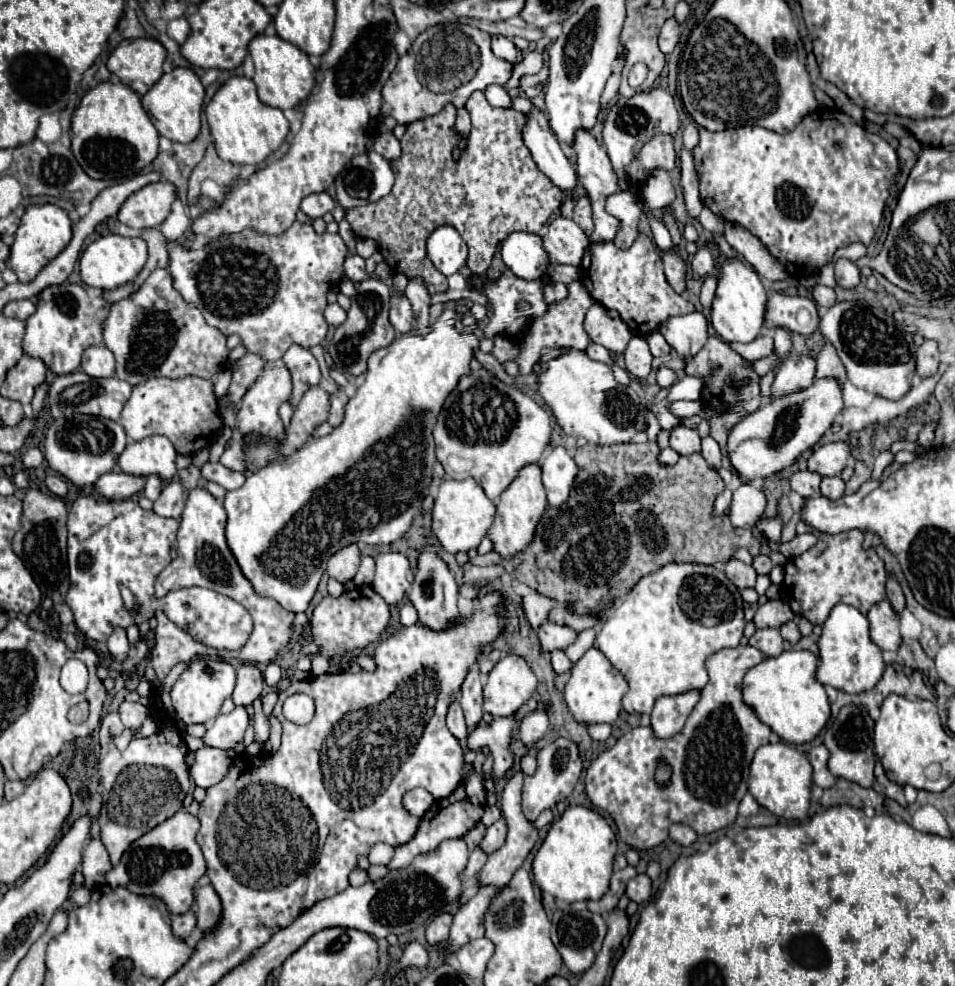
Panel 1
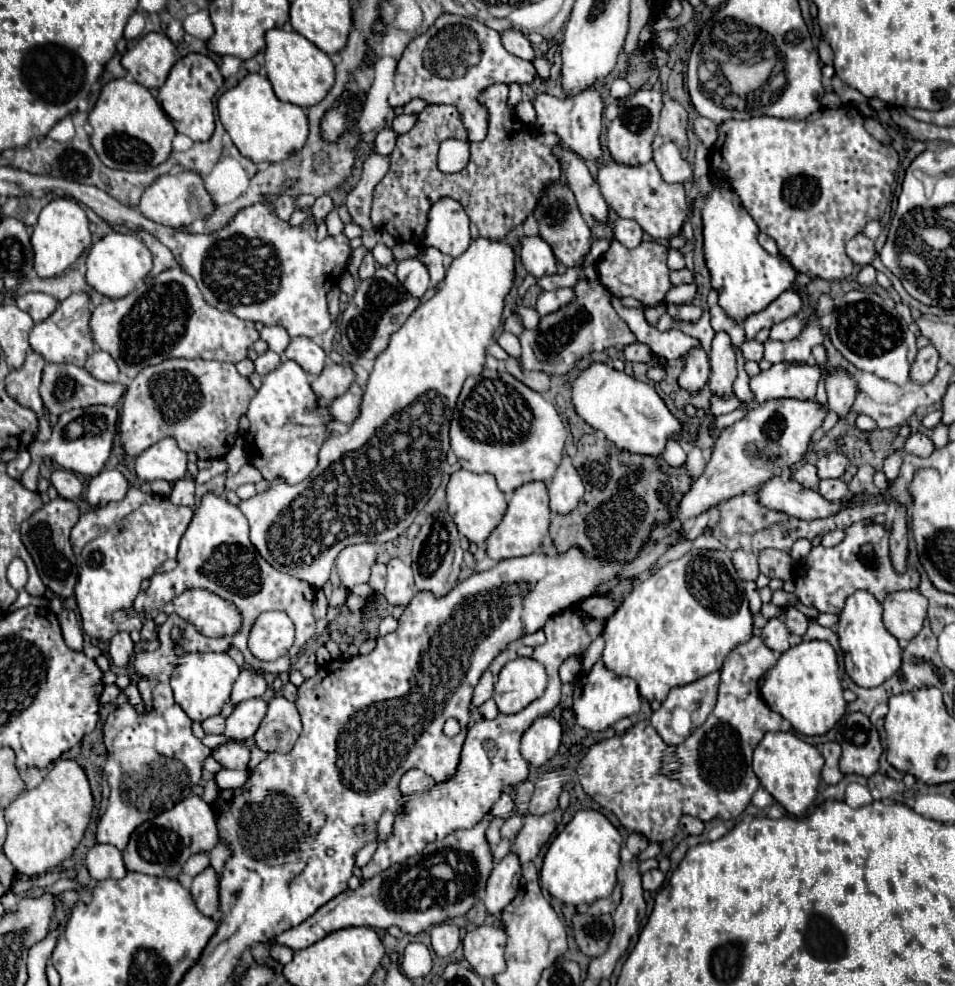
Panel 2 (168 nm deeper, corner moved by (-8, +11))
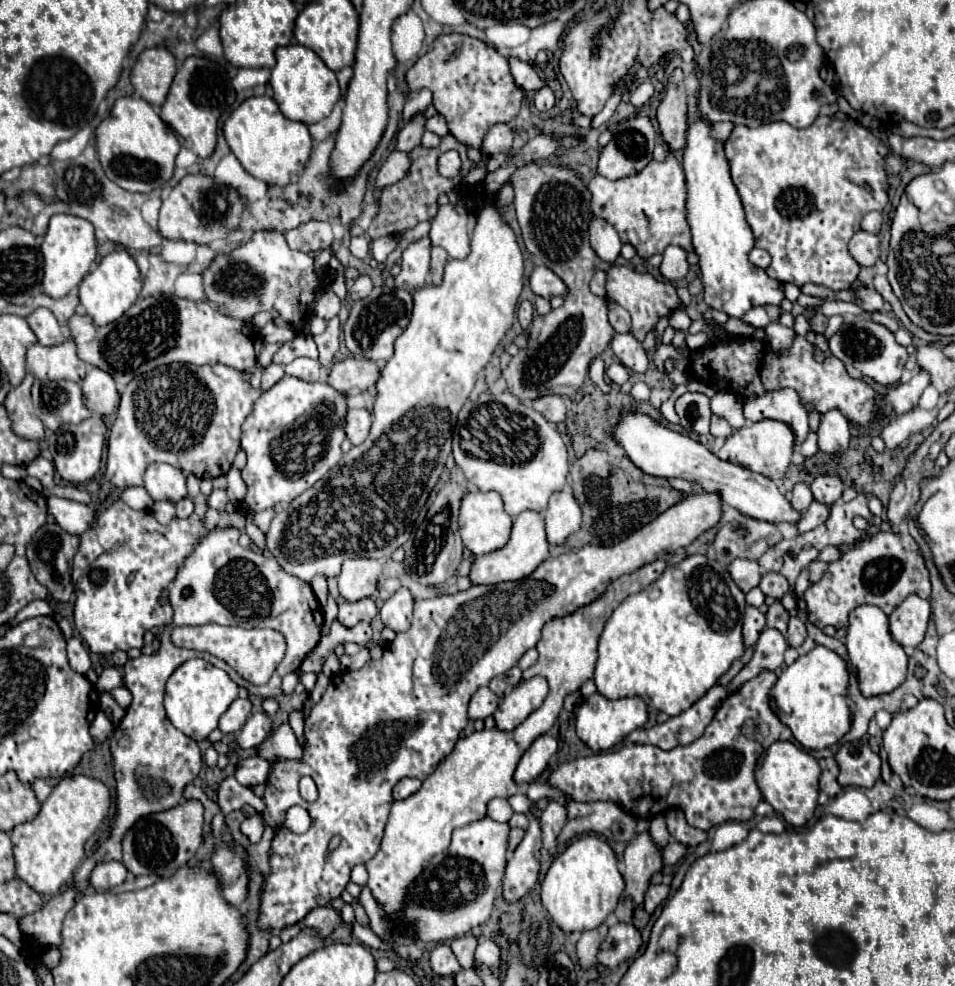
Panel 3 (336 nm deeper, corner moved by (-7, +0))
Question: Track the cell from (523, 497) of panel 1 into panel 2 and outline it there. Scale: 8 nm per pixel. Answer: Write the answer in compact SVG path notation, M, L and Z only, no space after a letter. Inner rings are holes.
M541 481L527 483L527 485L519 487L511 495L507 513L505 513L503 521L495 527L495 531L489 535L489 539L485 543L487 545L485 551L495 561L531 555L533 551L537 551L541 547L543 537L547 535L547 529L549 529L549 497L547 497L547 487Z

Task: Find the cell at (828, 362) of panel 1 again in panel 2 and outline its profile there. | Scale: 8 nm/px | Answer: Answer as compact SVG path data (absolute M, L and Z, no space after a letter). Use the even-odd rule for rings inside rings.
M835 371L835 373L829 373L827 377L827 409L837 413L839 419L847 417L847 413L851 411L851 405L855 401L855 395L857 395L857 381L855 377L851 377L849 373L845 371Z

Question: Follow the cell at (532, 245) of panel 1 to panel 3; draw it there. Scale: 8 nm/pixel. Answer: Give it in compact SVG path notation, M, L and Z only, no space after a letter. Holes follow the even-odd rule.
M534 266L530 276L530 288L536 296L542 296L542 298L566 294L566 284L546 266Z

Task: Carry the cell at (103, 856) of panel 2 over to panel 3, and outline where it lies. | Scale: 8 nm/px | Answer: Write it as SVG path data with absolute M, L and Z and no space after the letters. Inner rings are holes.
M108 860L108 862L100 862L92 874L90 874L90 884L94 890L112 890L116 886L120 886L128 876L128 870L122 862L116 860Z

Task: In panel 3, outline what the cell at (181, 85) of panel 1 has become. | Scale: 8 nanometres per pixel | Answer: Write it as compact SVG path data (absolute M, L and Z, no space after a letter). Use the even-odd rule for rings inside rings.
M190 56L174 76L168 98L160 108L160 118L176 132L184 148L196 152L200 158L208 158L216 146L218 118L232 108L234 100L236 92L226 70L206 56Z

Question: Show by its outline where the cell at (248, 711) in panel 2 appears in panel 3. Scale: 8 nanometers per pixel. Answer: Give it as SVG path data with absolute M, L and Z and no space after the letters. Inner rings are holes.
M254 712L248 716L242 730L236 734L236 744L244 750L256 748L272 732L272 720L264 712Z

